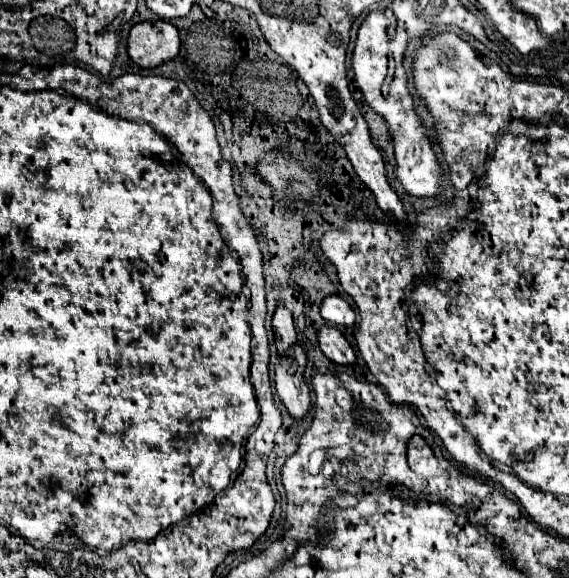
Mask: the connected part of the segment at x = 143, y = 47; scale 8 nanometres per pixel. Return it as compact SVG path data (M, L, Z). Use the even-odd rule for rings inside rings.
M145 20L131 28L127 40L129 58L141 68L155 68L179 54L179 32L171 22Z

